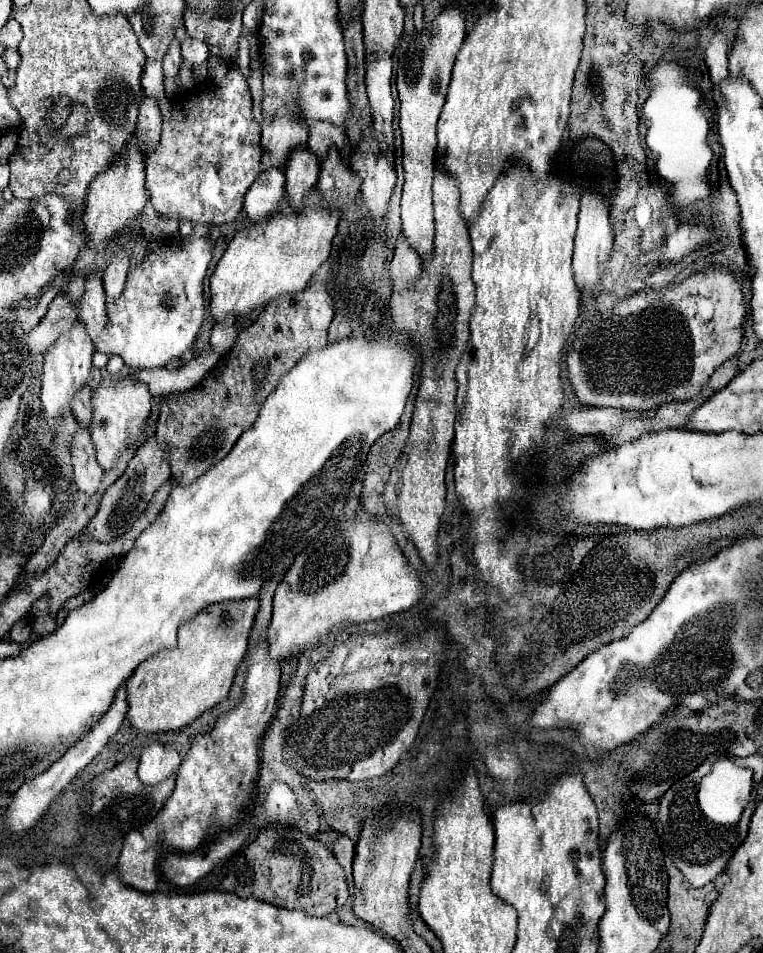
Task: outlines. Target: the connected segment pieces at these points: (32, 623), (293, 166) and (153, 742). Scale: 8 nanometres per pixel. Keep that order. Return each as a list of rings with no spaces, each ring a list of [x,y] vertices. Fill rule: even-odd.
[[[43,595],[41,599],[37,599],[37,603],[35,603],[35,607],[33,607],[35,611],[31,611],[29,617],[27,617],[29,627],[31,627],[31,631],[33,631],[35,637],[49,635],[49,633],[53,633],[55,627],[57,627],[57,619],[55,619],[55,615],[51,615],[51,613],[47,611],[47,607],[49,607],[49,597]]]
[[[297,149],[289,155],[287,167],[285,167],[285,177],[287,177],[287,197],[293,207],[293,211],[303,209],[303,199],[305,195],[315,187],[319,179],[319,159],[311,155],[307,149]]]
[[[149,739],[139,759],[139,779],[145,785],[157,785],[179,769],[181,755],[159,739]]]

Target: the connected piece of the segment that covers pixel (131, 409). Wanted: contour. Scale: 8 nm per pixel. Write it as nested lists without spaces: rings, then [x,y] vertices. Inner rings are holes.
[[[115,379],[115,381],[103,381],[95,391],[93,391],[93,419],[91,419],[91,439],[97,451],[97,461],[101,463],[101,467],[105,471],[113,469],[117,459],[121,457],[121,453],[125,453],[129,449],[129,445],[139,437],[145,421],[141,421],[143,417],[147,417],[151,413],[151,399],[145,397],[145,383],[133,383],[127,379]]]

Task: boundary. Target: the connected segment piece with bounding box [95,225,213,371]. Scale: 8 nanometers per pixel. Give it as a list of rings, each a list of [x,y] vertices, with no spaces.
[[[195,225],[193,233],[187,239],[177,237],[165,243],[165,247],[159,249],[157,253],[145,257],[141,267],[127,277],[121,297],[115,303],[107,305],[107,317],[109,317],[107,331],[103,333],[103,339],[95,343],[95,349],[107,355],[117,353],[125,361],[125,365],[133,371],[165,367],[171,359],[181,357],[193,345],[203,323],[203,315],[205,315],[203,279],[205,279],[207,265],[211,261],[211,253],[213,253],[213,245],[209,243],[207,227]]]

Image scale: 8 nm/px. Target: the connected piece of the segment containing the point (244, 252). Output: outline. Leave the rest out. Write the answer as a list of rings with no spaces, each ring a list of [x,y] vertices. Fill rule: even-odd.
[[[283,203],[271,219],[235,233],[211,275],[209,311],[213,319],[249,317],[249,313],[261,311],[281,295],[303,291],[311,275],[329,257],[337,223],[339,219],[323,207],[305,207],[301,213],[293,213],[291,207]]]

